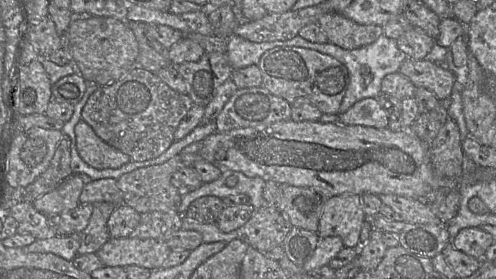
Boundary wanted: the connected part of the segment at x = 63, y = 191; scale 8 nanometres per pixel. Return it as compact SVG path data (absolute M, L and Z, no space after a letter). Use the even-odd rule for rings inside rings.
M72 174L54 190L37 198L32 204L44 215L60 215L80 204L82 189L90 180L85 174Z

